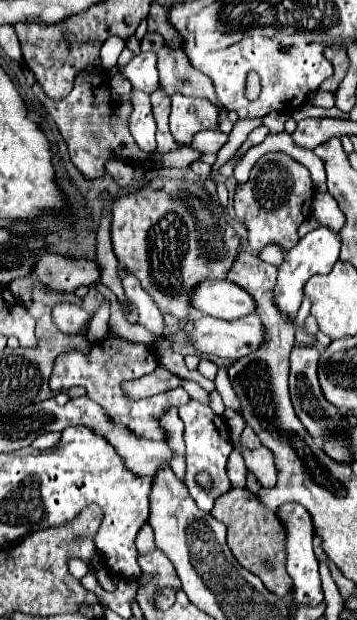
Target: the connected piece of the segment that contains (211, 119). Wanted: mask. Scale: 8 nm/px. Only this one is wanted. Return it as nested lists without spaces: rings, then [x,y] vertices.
[[[183,95],[171,97],[171,135],[177,143],[189,145],[195,133],[215,129],[215,119],[219,119],[219,109],[211,101]]]

